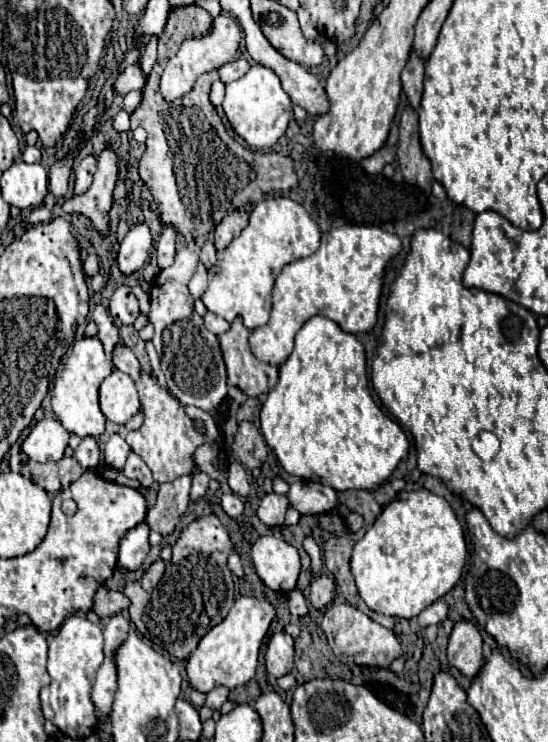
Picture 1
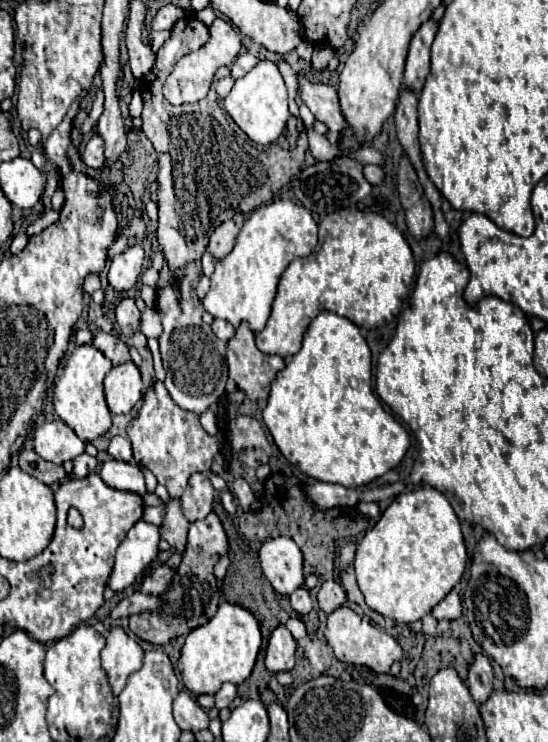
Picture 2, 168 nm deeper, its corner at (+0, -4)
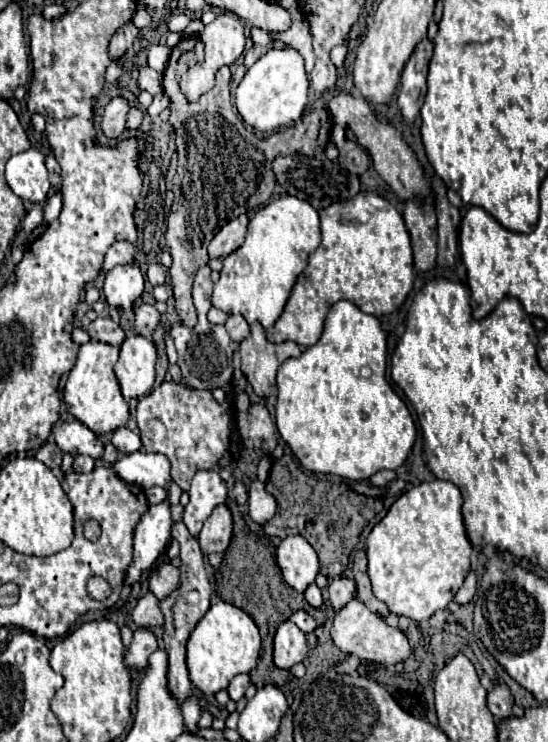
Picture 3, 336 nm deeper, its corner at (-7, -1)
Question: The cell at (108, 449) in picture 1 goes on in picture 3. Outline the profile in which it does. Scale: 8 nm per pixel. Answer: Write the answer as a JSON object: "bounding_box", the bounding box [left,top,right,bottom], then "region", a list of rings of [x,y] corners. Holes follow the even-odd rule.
{"bounding_box":[112,427,142,453],"region":[[[120,427],[114,431],[114,437],[112,437],[112,443],[118,451],[122,453],[134,453],[138,449],[142,449],[142,443],[140,443],[140,437],[136,433],[132,433],[128,427]]]}

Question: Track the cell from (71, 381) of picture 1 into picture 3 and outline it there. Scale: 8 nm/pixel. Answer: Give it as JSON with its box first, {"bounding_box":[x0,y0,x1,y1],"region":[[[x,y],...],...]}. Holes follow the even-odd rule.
{"bounding_box":[64,341,128,435],"region":[[[88,341],[80,345],[76,365],[72,367],[68,381],[64,385],[64,403],[68,403],[68,411],[96,435],[116,431],[118,427],[124,427],[128,421],[128,403],[124,401],[114,375],[116,361],[116,347],[100,341]]]}

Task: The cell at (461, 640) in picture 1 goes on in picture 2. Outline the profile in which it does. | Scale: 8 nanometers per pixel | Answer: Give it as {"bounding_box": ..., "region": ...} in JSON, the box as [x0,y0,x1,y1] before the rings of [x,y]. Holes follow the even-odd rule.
{"bounding_box":[469,654,495,704],"region":[[[475,654],[475,662],[469,666],[469,690],[471,690],[471,696],[477,704],[483,704],[491,692],[495,690],[495,674],[493,674],[493,668],[487,660],[487,656],[483,654]]]}

